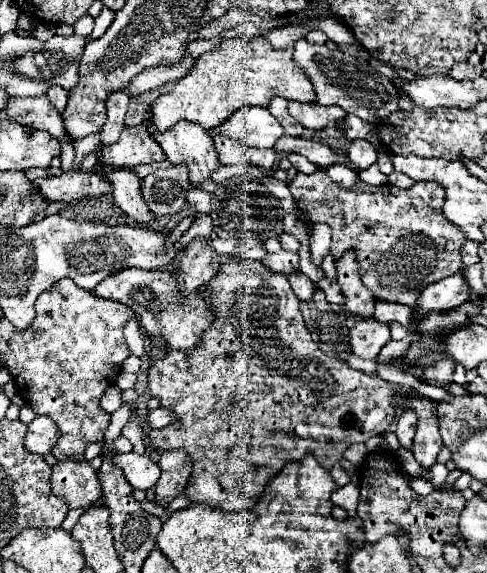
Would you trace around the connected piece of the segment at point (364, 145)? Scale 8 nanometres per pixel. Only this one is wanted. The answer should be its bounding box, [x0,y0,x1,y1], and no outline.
[347,140,377,170]

